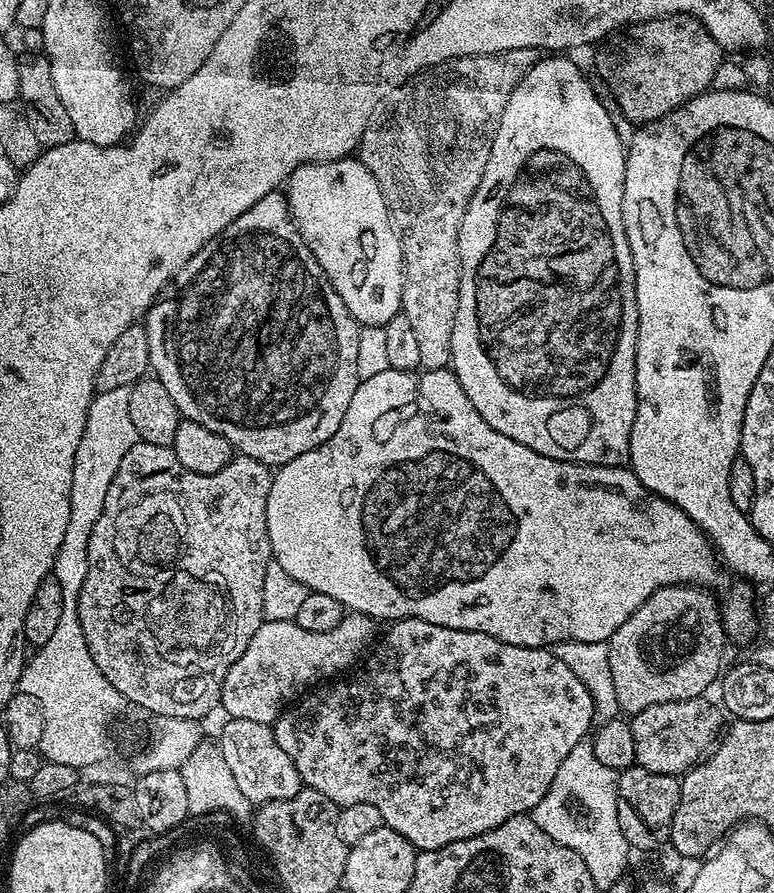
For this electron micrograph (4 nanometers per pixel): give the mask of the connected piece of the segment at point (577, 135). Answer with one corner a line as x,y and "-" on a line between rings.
548,54
541,58
518,82
514,94
510,94
510,102
506,102
506,110
502,110
502,118
498,130
494,134
494,142
490,150
490,162
486,162
486,174
482,174
482,182
478,182
478,190
474,198
470,198
466,214
462,218
462,226
458,230
458,250
460,251
460,289
458,290
458,314
454,314
454,334
450,338
452,363
450,371
458,378
462,390
466,390
466,398
482,414
498,434
506,434
506,438
514,438
514,442
522,442
522,446
530,446
538,454
555,460
569,460
575,464
601,464
607,468
619,468
628,464
630,454
630,430
634,426
636,413
636,335
638,334
638,306
636,305
636,275
634,262
630,254
630,246
624,229
622,218
622,190
626,178
626,144
618,138
618,130
610,123
605,107
598,102
592,89
592,82
584,77
584,72
572,60
567,60
564,54

